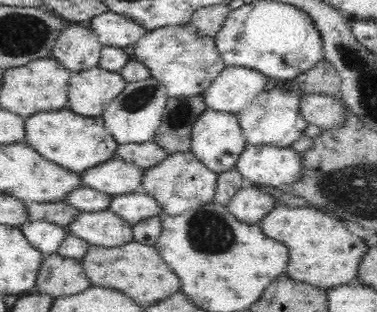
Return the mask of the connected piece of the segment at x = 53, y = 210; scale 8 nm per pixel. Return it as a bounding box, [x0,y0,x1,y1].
[29,200,81,229]

